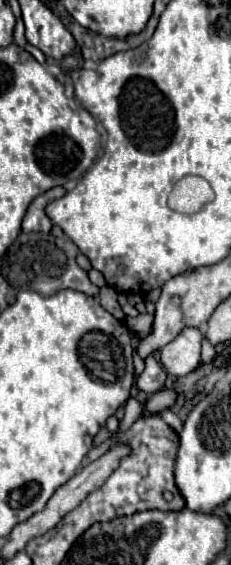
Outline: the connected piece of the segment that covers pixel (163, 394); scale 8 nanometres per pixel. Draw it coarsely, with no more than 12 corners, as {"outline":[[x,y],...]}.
{"outline":[[169,388],[153,394],[145,414],[155,414],[175,402]]}

